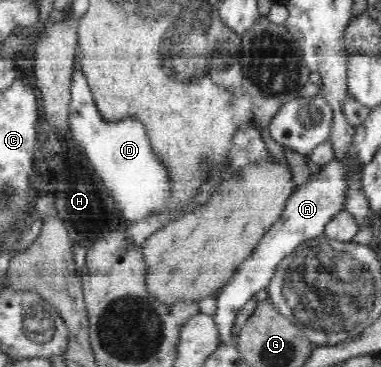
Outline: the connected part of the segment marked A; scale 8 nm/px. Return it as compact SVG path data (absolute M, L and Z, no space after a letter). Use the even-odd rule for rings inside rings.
M336 155L326 164L320 166L319 173L311 173L310 179L307 183L297 185L295 190L288 196L286 207L282 214L280 214L279 221L267 231L262 241L260 241L256 251L242 263L239 267L239 271L233 277L230 283L219 293L217 298L217 311L215 316L216 326L218 326L219 332L219 344L225 343L225 345L233 345L237 347L237 343L232 340L233 325L236 323L236 317L238 317L238 311L243 309L244 305L248 301L252 300L254 294L268 288L272 277L276 274L276 267L288 254L292 253L298 245L305 241L314 239L320 234L324 233L325 225L336 215L344 210L344 189L347 184L348 166L341 165L340 160L336 158Z

